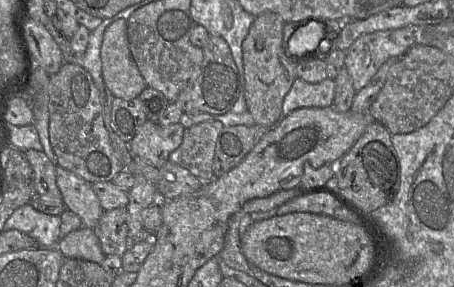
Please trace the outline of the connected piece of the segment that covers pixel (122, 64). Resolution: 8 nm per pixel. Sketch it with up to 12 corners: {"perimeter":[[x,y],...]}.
{"perimeter":[[127,20],[106,28],[100,58],[115,98],[147,87],[129,48]]}

